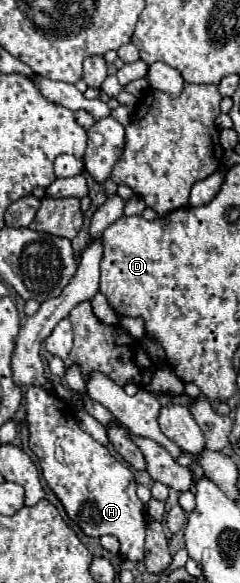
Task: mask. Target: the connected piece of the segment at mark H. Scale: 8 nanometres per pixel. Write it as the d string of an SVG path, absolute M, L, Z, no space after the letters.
M30 387L26 391L26 419L30 429L30 449L36 453L42 465L42 475L62 501L68 517L90 537L114 535L120 541L120 555L132 563L140 563L144 557L146 517L144 505L136 495L132 471L112 457L102 443L78 427L70 405L42 387Z

